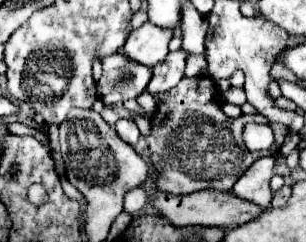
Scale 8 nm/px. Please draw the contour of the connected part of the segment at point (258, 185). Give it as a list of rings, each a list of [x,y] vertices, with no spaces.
[[[262,157],[250,165],[250,169],[236,181],[232,193],[240,199],[252,201],[266,209],[272,201],[270,179],[274,175],[274,157]]]

